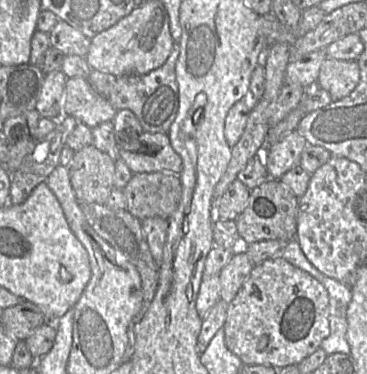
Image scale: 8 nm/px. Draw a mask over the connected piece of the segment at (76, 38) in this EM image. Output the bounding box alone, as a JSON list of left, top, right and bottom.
[48,20,91,57]

